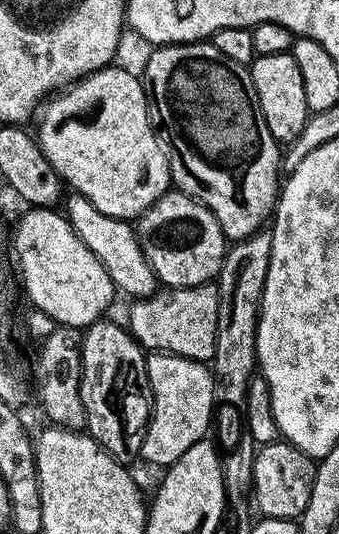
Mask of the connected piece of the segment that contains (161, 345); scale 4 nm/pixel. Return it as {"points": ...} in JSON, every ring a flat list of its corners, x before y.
{"points":[[206,282,189,288,156,289,147,298,136,299,130,308,128,329,136,341,147,352,176,354,182,358,192,358,195,362,210,363,215,357,218,336,219,287,215,282]]}

